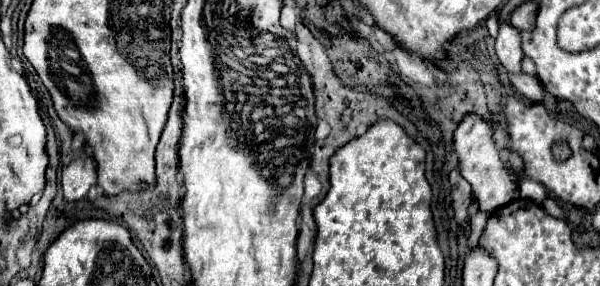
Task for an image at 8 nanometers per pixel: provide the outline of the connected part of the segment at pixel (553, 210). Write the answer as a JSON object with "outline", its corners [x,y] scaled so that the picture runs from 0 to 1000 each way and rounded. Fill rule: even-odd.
{"outline":[[[912,689],[903,706],[903,724],[915,752],[935,766],[942,776],[947,776],[947,762],[942,755],[935,727],[928,717],[928,710],[922,696]]]}

